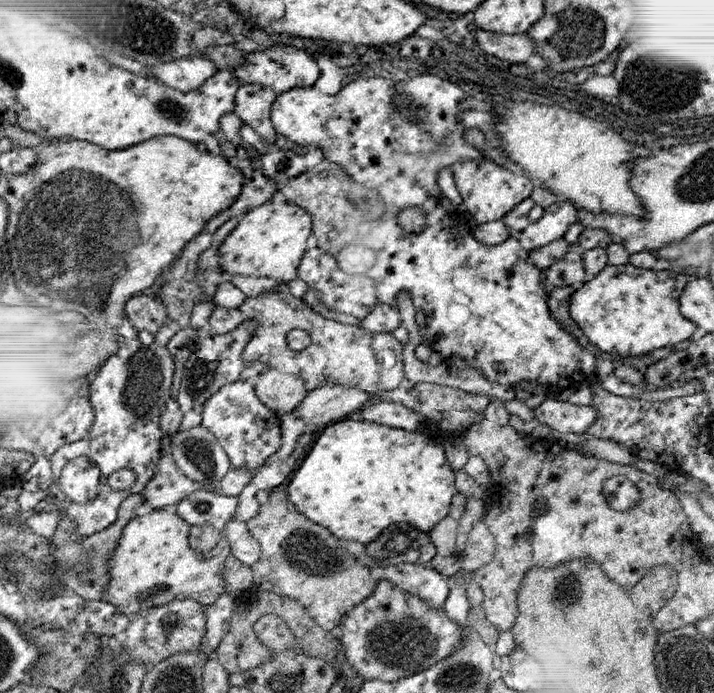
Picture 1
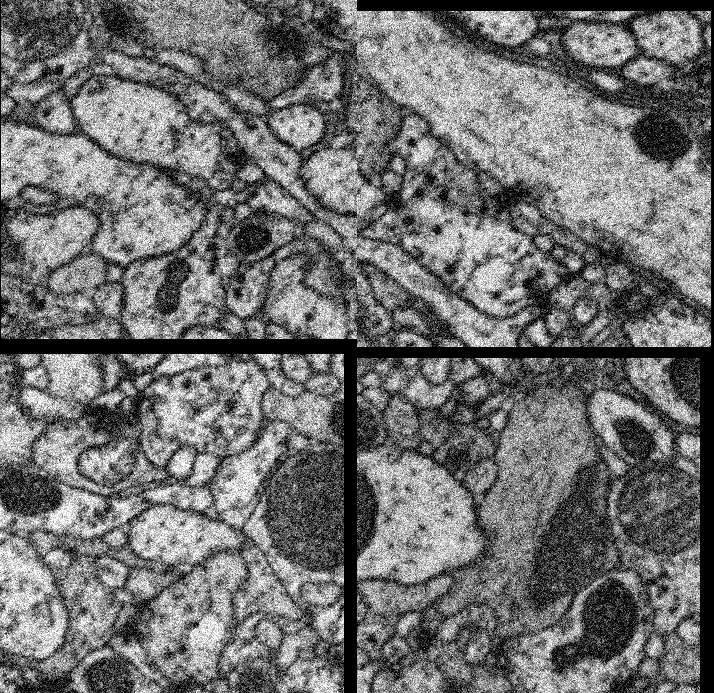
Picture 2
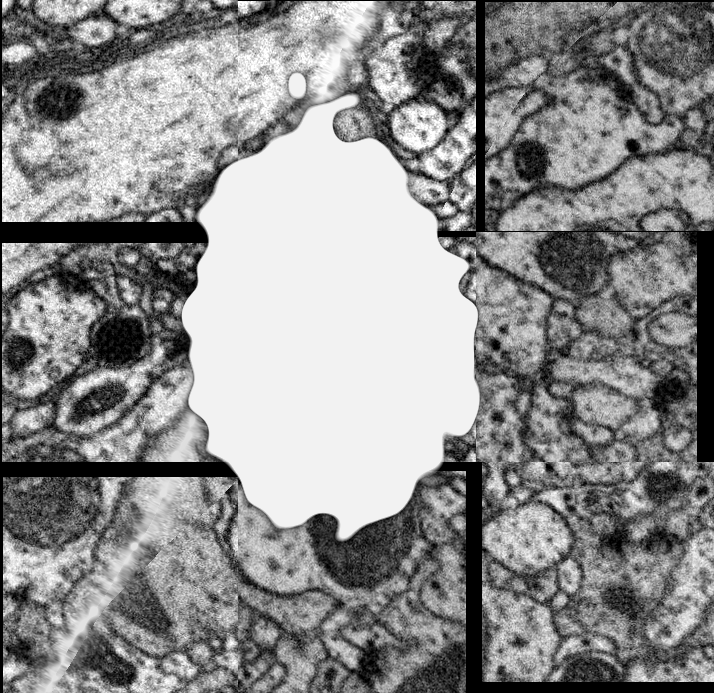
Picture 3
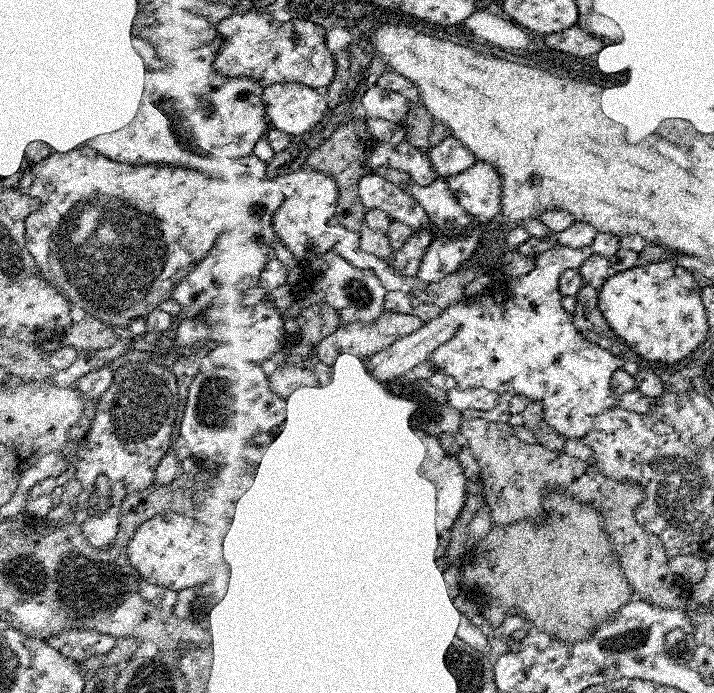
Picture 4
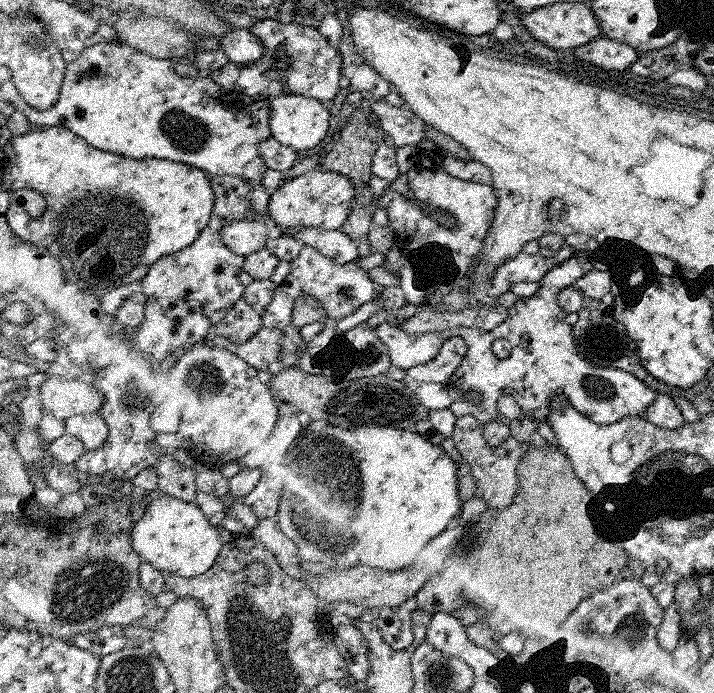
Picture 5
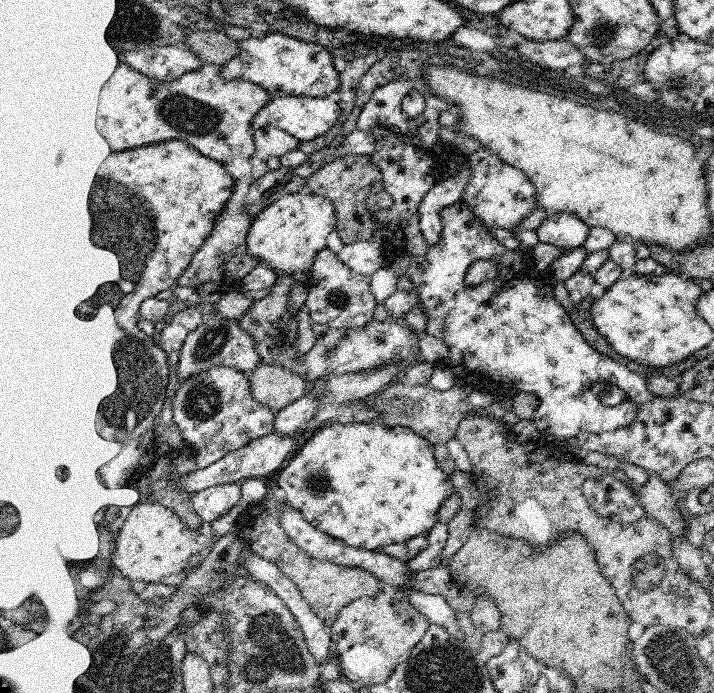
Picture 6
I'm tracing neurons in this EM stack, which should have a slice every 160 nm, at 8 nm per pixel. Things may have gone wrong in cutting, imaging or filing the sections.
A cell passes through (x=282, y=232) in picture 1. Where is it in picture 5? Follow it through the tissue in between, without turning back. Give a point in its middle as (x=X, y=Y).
(x=321, y=199)

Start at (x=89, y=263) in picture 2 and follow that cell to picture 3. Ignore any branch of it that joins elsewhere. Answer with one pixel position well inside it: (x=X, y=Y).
(x=605, y=317)

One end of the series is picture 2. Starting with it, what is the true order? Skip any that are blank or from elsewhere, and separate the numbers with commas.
2, 3, 5, 4, 6, 1

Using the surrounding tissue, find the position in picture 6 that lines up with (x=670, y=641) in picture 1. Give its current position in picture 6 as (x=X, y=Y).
(x=657, y=638)

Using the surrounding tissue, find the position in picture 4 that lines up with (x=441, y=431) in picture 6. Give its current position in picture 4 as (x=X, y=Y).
(x=450, y=430)

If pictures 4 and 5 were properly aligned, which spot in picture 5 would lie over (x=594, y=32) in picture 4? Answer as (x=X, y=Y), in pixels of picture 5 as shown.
(x=599, y=43)

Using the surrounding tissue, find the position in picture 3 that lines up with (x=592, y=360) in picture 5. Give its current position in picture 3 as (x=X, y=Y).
(x=129, y=358)

